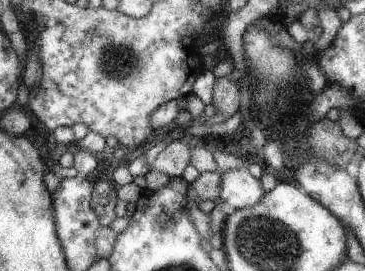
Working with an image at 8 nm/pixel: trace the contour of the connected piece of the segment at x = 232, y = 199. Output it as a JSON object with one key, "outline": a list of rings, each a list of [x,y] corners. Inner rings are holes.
{"outline":[[[247,166],[222,174],[220,197],[227,205],[237,210],[257,205],[265,195],[260,179],[251,175]]]}

